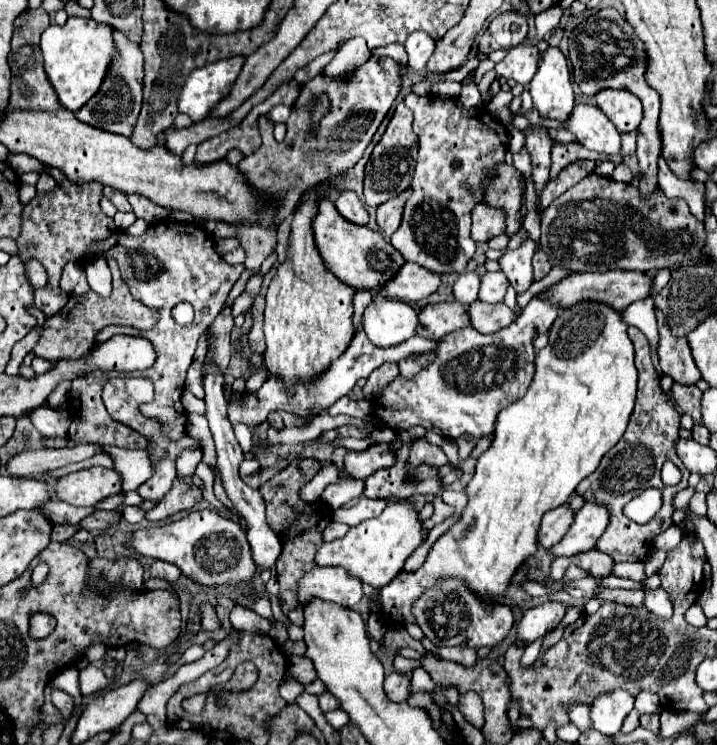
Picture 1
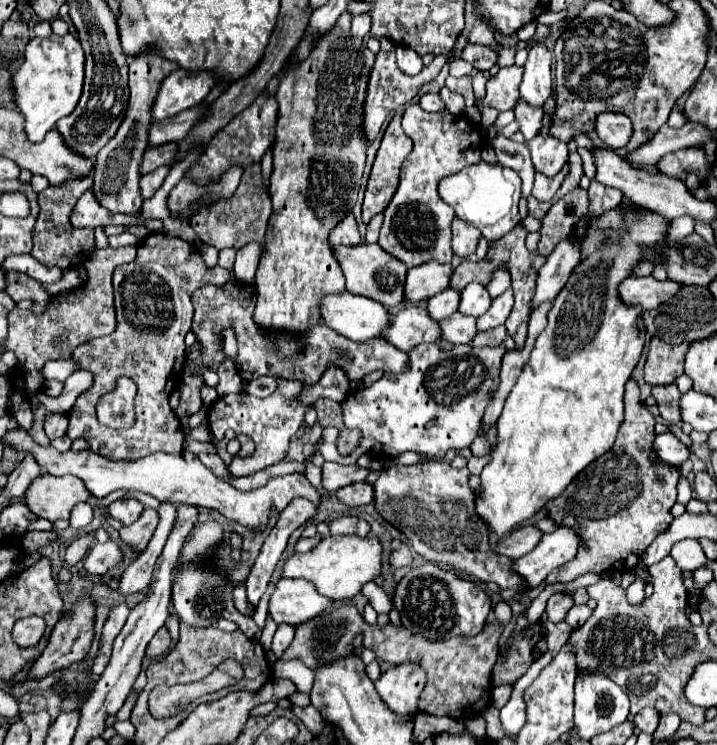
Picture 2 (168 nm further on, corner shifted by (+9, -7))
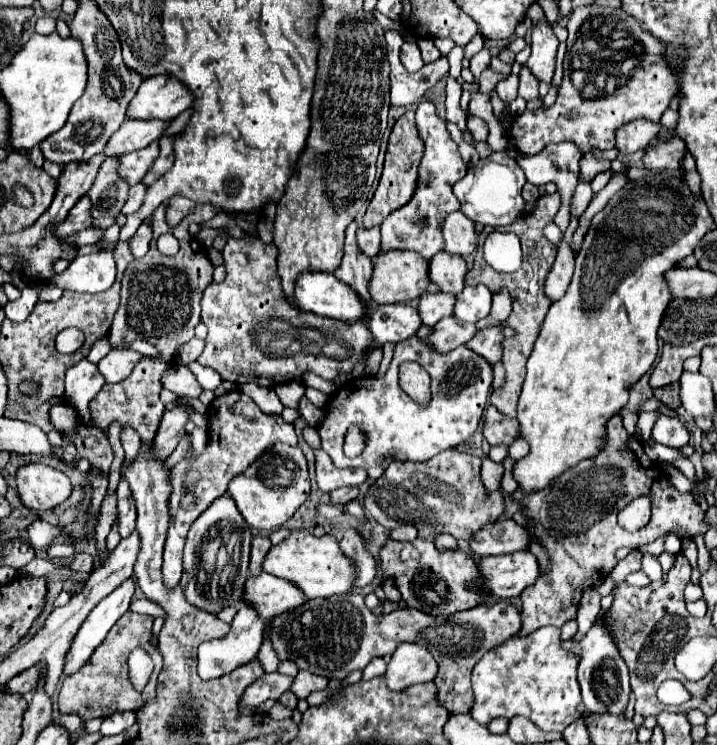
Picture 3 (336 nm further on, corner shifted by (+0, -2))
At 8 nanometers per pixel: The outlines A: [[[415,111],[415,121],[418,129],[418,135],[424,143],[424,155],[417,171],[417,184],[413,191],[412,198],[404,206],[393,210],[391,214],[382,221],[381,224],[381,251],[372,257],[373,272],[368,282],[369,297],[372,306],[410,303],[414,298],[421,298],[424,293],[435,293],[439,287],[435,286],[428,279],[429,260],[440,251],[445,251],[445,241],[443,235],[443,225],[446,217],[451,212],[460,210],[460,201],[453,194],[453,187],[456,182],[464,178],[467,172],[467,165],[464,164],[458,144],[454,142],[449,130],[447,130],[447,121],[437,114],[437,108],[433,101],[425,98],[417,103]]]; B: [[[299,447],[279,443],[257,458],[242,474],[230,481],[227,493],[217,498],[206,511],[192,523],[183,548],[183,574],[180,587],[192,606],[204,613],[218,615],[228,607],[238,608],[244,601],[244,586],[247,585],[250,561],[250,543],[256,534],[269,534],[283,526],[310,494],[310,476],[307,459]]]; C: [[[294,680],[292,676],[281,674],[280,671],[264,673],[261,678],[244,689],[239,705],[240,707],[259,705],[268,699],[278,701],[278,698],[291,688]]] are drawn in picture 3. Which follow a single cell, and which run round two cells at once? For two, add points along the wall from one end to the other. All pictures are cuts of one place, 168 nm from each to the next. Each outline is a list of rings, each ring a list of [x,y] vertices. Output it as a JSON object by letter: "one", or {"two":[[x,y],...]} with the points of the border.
{"A":{"two":[[381,251],[388,249],[413,250],[428,261]]},"B":{"two":[[226,493],[235,503],[236,509],[252,532]]},"C":"one"}

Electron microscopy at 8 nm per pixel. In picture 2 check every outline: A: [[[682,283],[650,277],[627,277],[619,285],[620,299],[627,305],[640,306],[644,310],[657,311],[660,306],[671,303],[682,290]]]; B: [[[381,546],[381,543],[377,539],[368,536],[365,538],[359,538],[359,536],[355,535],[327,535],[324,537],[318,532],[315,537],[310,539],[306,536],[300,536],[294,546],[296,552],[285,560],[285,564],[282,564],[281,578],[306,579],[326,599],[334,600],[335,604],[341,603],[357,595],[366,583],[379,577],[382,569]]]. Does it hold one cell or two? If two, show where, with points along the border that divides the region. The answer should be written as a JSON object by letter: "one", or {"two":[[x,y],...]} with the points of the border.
{"A":"one","B":{"two":[[322,536],[310,549],[296,552]]}}

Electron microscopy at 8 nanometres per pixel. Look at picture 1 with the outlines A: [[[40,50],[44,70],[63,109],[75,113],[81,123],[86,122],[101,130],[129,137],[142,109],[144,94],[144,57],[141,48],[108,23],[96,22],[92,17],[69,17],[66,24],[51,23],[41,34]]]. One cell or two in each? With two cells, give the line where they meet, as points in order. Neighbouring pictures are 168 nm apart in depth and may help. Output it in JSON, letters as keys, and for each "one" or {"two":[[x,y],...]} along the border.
{"A":{"two":[[114,29],[112,38],[116,55],[108,66],[107,74],[97,91],[74,112]]}}

